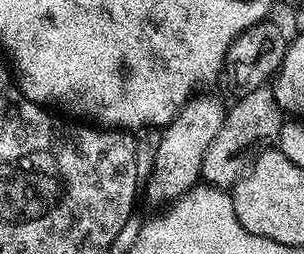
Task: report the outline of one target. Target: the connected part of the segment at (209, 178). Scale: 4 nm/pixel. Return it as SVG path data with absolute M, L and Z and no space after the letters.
M267 86L251 92L243 92L237 98L239 100L231 108L225 109L220 134L216 134L216 138L212 138L212 146L208 146L202 159L201 179L211 188L233 189L234 185L242 179L244 172L243 169L230 168L230 159L237 152L252 147L257 140L266 140L269 136L270 139L277 137L284 123L284 113L278 107L273 87Z

